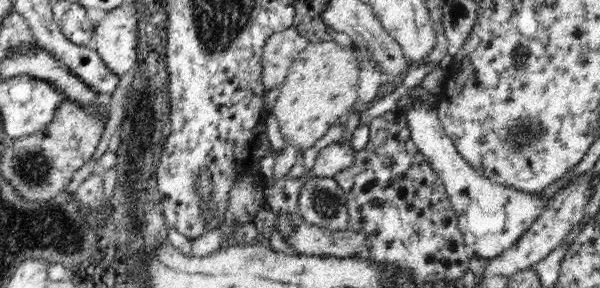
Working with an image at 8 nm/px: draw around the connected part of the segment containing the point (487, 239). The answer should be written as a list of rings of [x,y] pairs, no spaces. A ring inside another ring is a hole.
[[[417,102],[415,108],[405,111],[405,115],[408,118],[412,141],[420,148],[420,152],[444,182],[457,215],[457,228],[470,255],[488,262],[510,249],[524,231],[536,221],[536,217],[540,217],[546,200],[537,197],[536,193],[524,193],[500,185],[470,167],[456,151],[452,140],[444,131],[443,125],[437,118],[436,109],[430,110]]]

